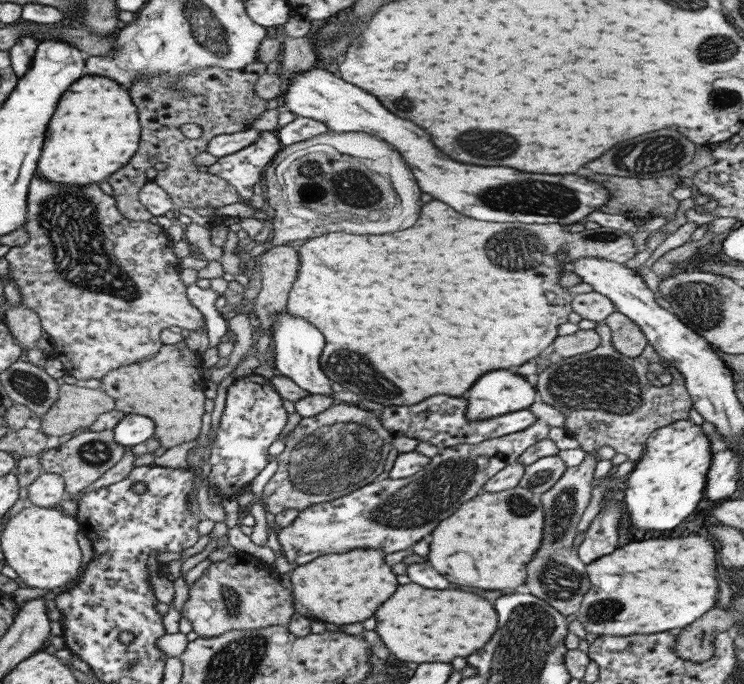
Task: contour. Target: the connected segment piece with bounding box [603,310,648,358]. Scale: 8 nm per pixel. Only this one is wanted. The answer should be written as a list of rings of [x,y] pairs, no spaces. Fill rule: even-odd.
[[[617,312],[607,315],[604,323],[608,326],[611,346],[627,358],[636,358],[647,345],[641,329],[624,314]]]

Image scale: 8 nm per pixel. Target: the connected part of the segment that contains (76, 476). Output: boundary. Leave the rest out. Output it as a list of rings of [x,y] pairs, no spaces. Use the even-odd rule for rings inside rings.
[[[87,430],[74,434],[69,440],[47,450],[38,458],[38,462],[43,473],[61,476],[64,482],[64,492],[72,495],[95,482],[113,464],[119,462],[125,450],[126,448],[113,440],[112,430],[98,432]]]

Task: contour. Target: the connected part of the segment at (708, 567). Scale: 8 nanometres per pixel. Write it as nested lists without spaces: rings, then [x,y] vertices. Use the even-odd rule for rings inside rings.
[[[683,536],[683,538],[657,538],[631,542],[609,556],[601,556],[585,565],[590,588],[583,596],[578,612],[570,620],[583,625],[584,632],[599,636],[629,636],[633,634],[655,634],[674,628],[683,629],[711,611],[717,596],[717,562],[715,546],[705,536]]]

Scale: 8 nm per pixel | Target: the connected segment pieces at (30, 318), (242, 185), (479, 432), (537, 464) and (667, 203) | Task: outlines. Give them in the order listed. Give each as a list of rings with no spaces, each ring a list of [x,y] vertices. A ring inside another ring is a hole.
[[[19,302],[4,311],[4,320],[8,331],[15,342],[27,352],[30,348],[37,348],[36,341],[42,333],[37,313]]]
[[[261,131],[254,144],[217,158],[206,172],[225,180],[235,188],[239,202],[247,202],[252,195],[251,188],[261,183],[264,169],[282,148],[275,132]]]
[[[431,396],[427,400],[421,400],[415,406],[385,406],[378,420],[392,437],[407,436],[419,442],[429,442],[440,449],[463,443],[477,444],[490,438],[513,434],[531,426],[537,419],[531,411],[523,409],[517,412],[507,412],[495,418],[487,418],[487,420],[469,422],[465,418],[465,407],[467,407],[465,396],[459,398]]]
[[[557,455],[539,458],[525,467],[517,485],[539,496],[557,482],[565,469],[564,462]]]
[[[579,168],[575,174],[595,180],[611,192],[609,200],[599,208],[601,212],[627,216],[634,222],[639,219],[651,219],[655,216],[663,216],[667,222],[675,218],[675,210],[679,202],[671,197],[671,191],[678,188],[679,181],[676,176],[637,180],[637,178],[619,178],[619,176],[599,176],[587,168]]]

